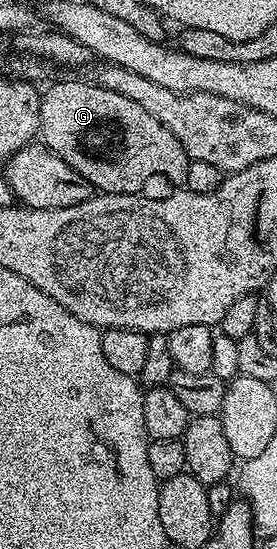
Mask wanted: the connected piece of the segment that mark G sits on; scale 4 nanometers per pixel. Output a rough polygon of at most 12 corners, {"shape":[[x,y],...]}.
{"shape":[[65,79],[40,142],[106,195],[191,160],[143,105]]}

